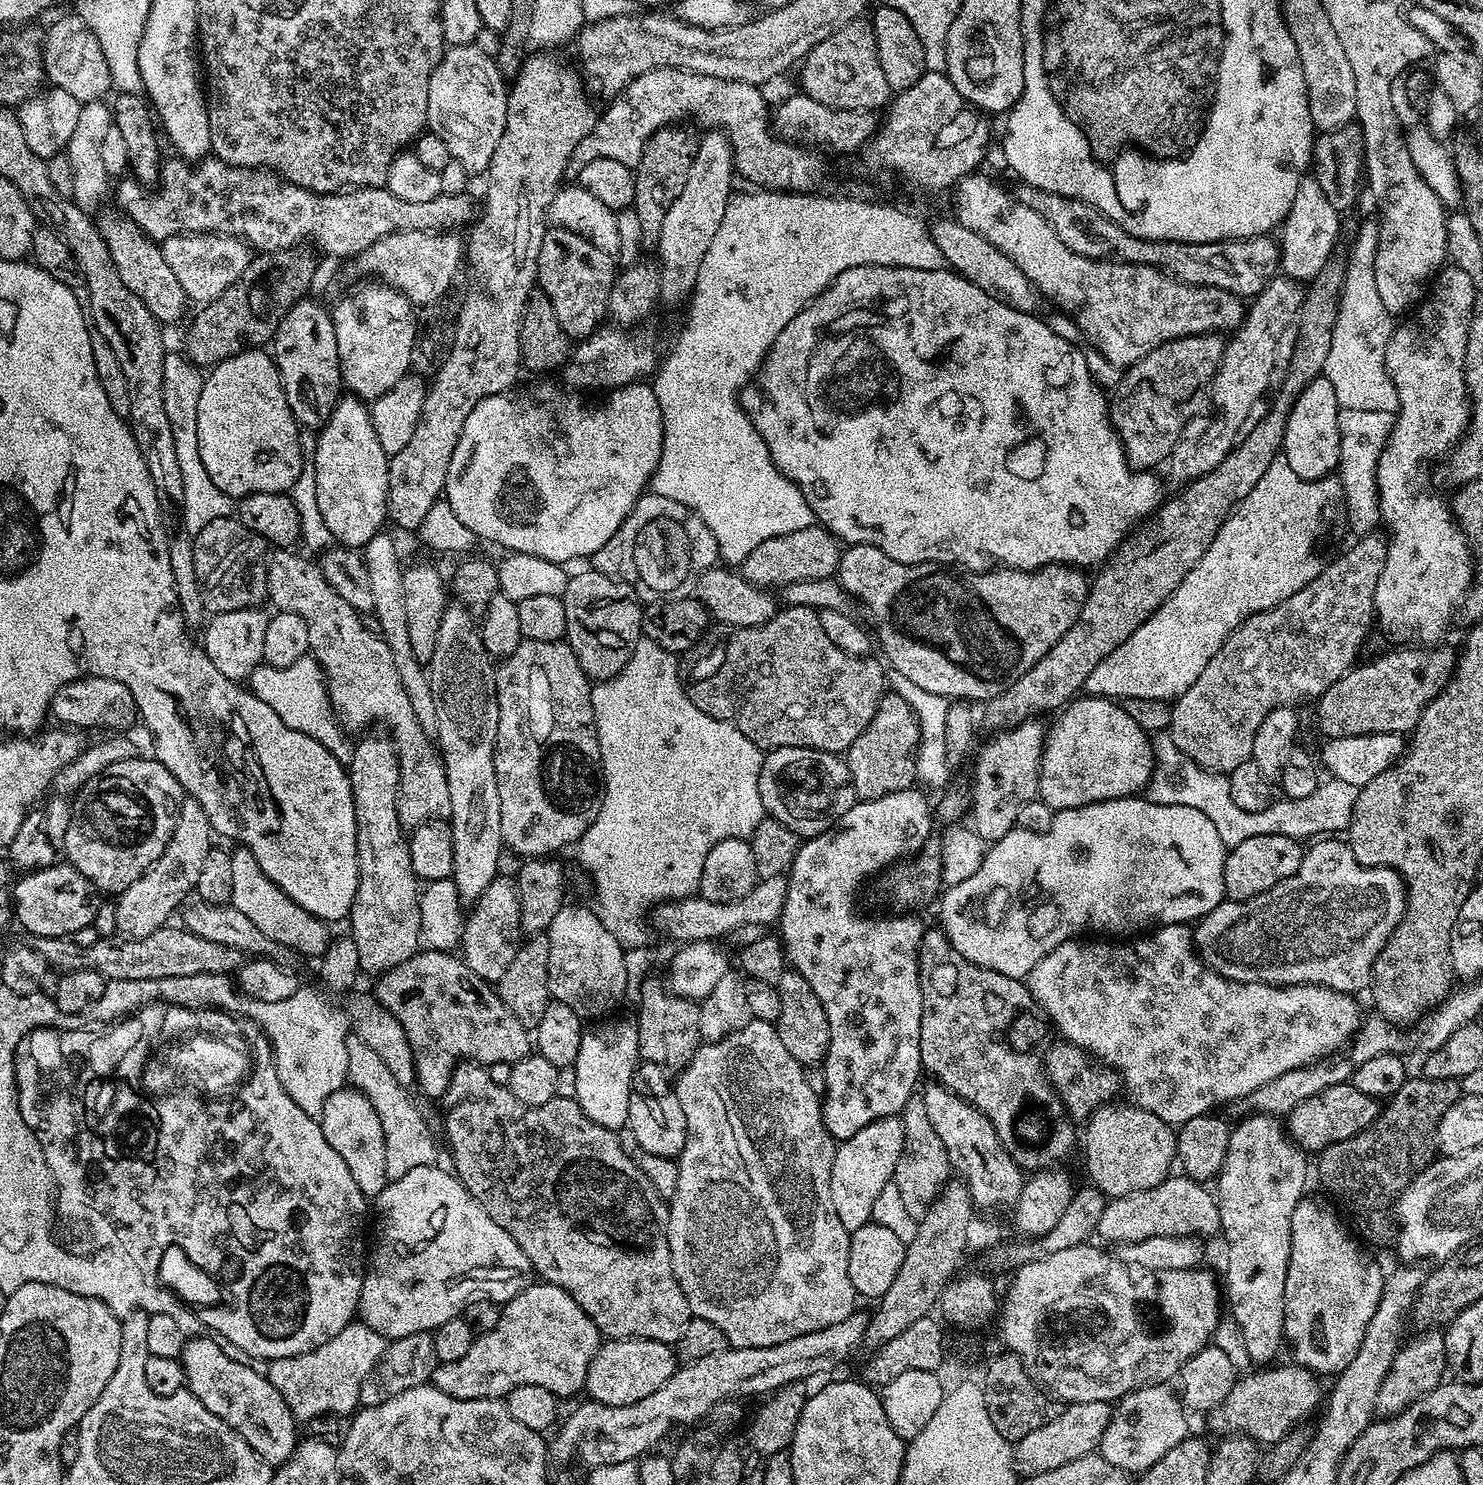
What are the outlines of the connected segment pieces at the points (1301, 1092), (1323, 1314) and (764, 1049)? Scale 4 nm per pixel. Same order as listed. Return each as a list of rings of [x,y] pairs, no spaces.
[[[1372,1014],[1369,1020],[1367,1017],[1361,1023],[1359,1032],[1356,1033],[1350,1047],[1347,1049],[1350,1063],[1346,1060],[1340,1060],[1341,1058],[1334,1058],[1316,1061],[1314,1064],[1308,1064],[1298,1070],[1286,1071],[1286,1073],[1279,1075],[1278,1078],[1274,1078],[1273,1081],[1266,1082],[1266,1086],[1260,1086],[1258,1090],[1250,1090],[1250,1094],[1231,1101],[1226,1108],[1226,1112],[1229,1112],[1227,1112],[1227,1115],[1229,1117],[1236,1116],[1235,1118],[1243,1118],[1253,1114],[1277,1118],[1287,1116],[1292,1112],[1294,1106],[1298,1106],[1298,1103],[1305,1101],[1306,1098],[1313,1097],[1314,1094],[1318,1094],[1332,1085],[1345,1083],[1351,1077],[1355,1065],[1367,1062],[1369,1058],[1375,1058],[1377,1054],[1399,1053],[1401,1051],[1400,1047],[1404,1044],[1400,1032],[1401,1029],[1397,1025],[1388,1023],[1379,1014]]]
[[[1305,1198],[1301,1200],[1298,1206],[1294,1206],[1294,1214],[1290,1218],[1290,1230],[1292,1237],[1290,1238],[1290,1266],[1286,1270],[1286,1294],[1284,1295],[1284,1335],[1287,1343],[1292,1344],[1292,1352],[1295,1363],[1302,1368],[1309,1368],[1317,1374],[1325,1374],[1324,1372],[1332,1372],[1331,1374],[1339,1374],[1342,1369],[1354,1358],[1354,1354],[1358,1354],[1358,1346],[1362,1346],[1362,1338],[1366,1334],[1366,1328],[1370,1326],[1370,1318],[1374,1318],[1374,1310],[1378,1310],[1378,1302],[1382,1298],[1382,1290],[1384,1289],[1385,1269],[1380,1269],[1366,1253],[1360,1249],[1361,1241],[1357,1239],[1351,1231],[1340,1225],[1340,1220],[1328,1208],[1323,1208],[1316,1200]]]
[[[752,1019],[742,1030],[730,1034],[725,1040],[701,1043],[687,1064],[679,1069],[678,1076],[680,1081],[674,1088],[674,1095],[682,1106],[682,1114],[686,1114],[688,1119],[688,1137],[678,1157],[678,1190],[670,1198],[668,1245],[674,1278],[678,1278],[682,1294],[686,1294],[693,1317],[714,1322],[734,1348],[778,1346],[778,1342],[790,1342],[790,1338],[798,1338],[798,1334],[810,1334],[810,1330],[822,1330],[826,1326],[834,1326],[834,1322],[842,1322],[842,1318],[857,1311],[858,1297],[848,1273],[850,1234],[846,1226],[842,1226],[830,1199],[830,1170],[834,1166],[837,1141],[826,1130],[822,1100],[810,1090],[805,1065],[798,1063],[794,1054],[786,1050],[782,1038],[778,1038],[775,1024]]]

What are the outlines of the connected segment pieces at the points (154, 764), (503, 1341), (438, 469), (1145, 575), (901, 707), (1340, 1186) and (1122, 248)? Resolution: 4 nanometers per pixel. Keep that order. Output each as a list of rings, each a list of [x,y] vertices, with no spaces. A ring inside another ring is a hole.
[[[137,758],[106,766],[102,774],[83,784],[71,801],[72,817],[62,849],[67,863],[79,870],[91,882],[92,887],[101,893],[124,892],[126,886],[130,886],[130,882],[138,882],[138,878],[142,878],[142,874],[154,862],[158,862],[158,858],[166,850],[174,834],[180,801],[185,799],[185,796],[185,789],[180,787],[178,778],[174,778],[174,774],[170,774],[170,770],[166,770],[166,766],[162,766],[155,758]]]
[[[533,1282],[527,1284],[518,1294],[514,1294],[514,1298],[506,1301],[500,1309],[498,1326],[494,1326],[494,1330],[489,1332],[479,1333],[476,1341],[472,1343],[470,1350],[463,1358],[458,1358],[458,1362],[437,1363],[436,1369],[432,1372],[431,1383],[435,1384],[438,1390],[442,1390],[442,1394],[450,1394],[450,1398],[458,1398],[459,1400],[498,1400],[509,1396],[517,1386],[546,1386],[546,1390],[550,1390],[556,1397],[564,1398],[564,1396],[574,1395],[575,1392],[583,1393],[585,1391],[586,1374],[590,1370],[590,1362],[601,1343],[602,1337],[598,1326],[594,1326],[594,1322],[586,1314],[586,1310],[582,1310],[582,1306],[578,1306],[578,1302],[574,1302],[574,1298],[570,1298],[570,1294],[566,1294],[566,1290],[562,1290],[553,1284]]]
[[[540,50],[532,55],[521,63],[520,71],[515,73],[513,79],[516,81],[511,81],[506,126],[502,130],[502,138],[498,138],[494,158],[490,158],[486,173],[486,179],[489,180],[488,193],[484,196],[484,204],[482,200],[478,219],[471,225],[472,233],[466,236],[466,264],[472,267],[472,280],[476,283],[477,292],[470,293],[460,308],[456,318],[456,333],[452,340],[450,336],[450,347],[427,389],[422,414],[410,442],[406,442],[405,448],[398,450],[398,454],[394,454],[388,461],[388,520],[408,532],[415,533],[426,514],[430,514],[430,506],[441,499],[450,470],[450,458],[454,458],[454,446],[458,446],[458,438],[462,434],[462,426],[466,426],[466,418],[470,418],[470,410],[474,410],[474,406],[486,398],[509,391],[522,373],[522,314],[538,284],[538,250],[542,250],[548,207],[550,202],[554,202],[554,194],[562,187],[560,179],[565,179],[568,159],[570,154],[574,154],[574,146],[578,146],[578,142],[582,142],[582,138],[594,130],[598,119],[597,109],[592,109],[584,93],[579,71],[576,73],[574,69],[567,68],[562,61],[548,56],[552,54],[547,51]]]
[[[1333,258],[1318,270],[1318,274],[1307,285],[1304,301],[1298,317],[1298,342],[1294,342],[1294,355],[1290,357],[1290,366],[1275,389],[1276,397],[1268,408],[1268,413],[1243,433],[1242,439],[1232,453],[1214,470],[1204,476],[1185,483],[1177,496],[1163,501],[1155,513],[1132,529],[1124,541],[1116,547],[1116,551],[1108,557],[1100,572],[1091,581],[1088,596],[1084,600],[1082,610],[1076,621],[1018,678],[1006,691],[987,701],[984,720],[992,730],[1012,728],[1029,717],[1036,718],[1039,712],[1059,710],[1083,689],[1086,678],[1090,676],[1094,666],[1106,658],[1174,590],[1178,590],[1178,582],[1190,574],[1194,562],[1206,554],[1210,542],[1218,534],[1218,530],[1226,522],[1229,512],[1240,503],[1254,486],[1258,486],[1258,478],[1270,470],[1272,461],[1281,455],[1286,430],[1286,418],[1302,390],[1316,376],[1323,376],[1326,357],[1330,354],[1330,342],[1334,339],[1334,322],[1338,322],[1338,306],[1342,286],[1346,278],[1348,265],[1343,259]]]
[[[885,691],[876,707],[876,717],[854,738],[848,747],[846,763],[850,770],[852,785],[860,800],[882,798],[898,790],[906,790],[917,783],[916,751],[919,750],[919,720],[914,710],[898,693]]]
[[[1423,1074],[1417,1076],[1417,1080],[1415,1078],[1405,1080],[1403,1086],[1393,1096],[1387,1097],[1379,1116],[1373,1124],[1366,1126],[1366,1130],[1354,1134],[1354,1138],[1346,1138],[1342,1142],[1326,1146],[1314,1160],[1315,1179],[1317,1176],[1321,1186],[1334,1199],[1340,1200],[1341,1206],[1352,1215],[1352,1220],[1356,1223],[1355,1231],[1372,1244],[1384,1244],[1387,1240],[1389,1243],[1393,1239],[1394,1216],[1390,1209],[1395,1205],[1402,1189],[1411,1184],[1413,1178],[1427,1164],[1432,1163],[1434,1159],[1432,1148],[1434,1152],[1434,1137],[1437,1135],[1440,1119],[1462,1095],[1459,1080],[1429,1080]]]
[[[1017,183],[1014,195],[1022,206],[1030,206],[1034,214],[1042,214],[1050,222],[1050,230],[1074,250],[1091,260],[1120,260],[1124,264],[1145,264],[1159,268],[1176,280],[1198,286],[1210,286],[1233,292],[1241,298],[1255,298],[1281,271],[1280,245],[1271,235],[1242,236],[1238,240],[1214,242],[1174,242],[1173,240],[1143,240],[1130,234],[1097,208],[1062,194],[1047,192],[1032,184]]]

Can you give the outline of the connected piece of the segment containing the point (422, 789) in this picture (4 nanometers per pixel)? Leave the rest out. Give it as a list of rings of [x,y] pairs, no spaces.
[[[276,550],[267,557],[266,563],[268,565],[268,595],[267,599],[272,600],[273,609],[281,612],[293,612],[302,618],[302,622],[306,622],[306,626],[310,630],[310,646],[308,651],[313,660],[320,663],[320,668],[324,672],[324,684],[328,687],[328,697],[332,703],[332,708],[336,711],[336,718],[340,721],[345,729],[353,730],[352,728],[364,728],[367,724],[372,724],[377,720],[380,724],[385,724],[387,735],[390,737],[393,744],[396,746],[396,753],[398,754],[398,762],[400,763],[400,793],[398,794],[398,818],[400,825],[406,830],[411,830],[422,826],[422,822],[427,820],[448,820],[451,817],[450,810],[450,786],[446,782],[446,770],[444,769],[444,761],[441,760],[437,745],[434,743],[433,737],[426,734],[426,730],[422,730],[422,726],[418,724],[418,717],[414,715],[414,706],[410,703],[410,697],[406,695],[406,690],[402,686],[402,678],[398,678],[398,669],[394,666],[394,657],[390,655],[390,646],[386,646],[383,636],[377,634],[371,627],[367,628],[363,624],[361,613],[354,611],[350,606],[350,602],[345,602],[336,591],[330,587],[330,582],[326,582],[326,578],[321,574],[319,567],[315,563],[312,564],[307,560],[307,555],[299,556],[296,550]]]

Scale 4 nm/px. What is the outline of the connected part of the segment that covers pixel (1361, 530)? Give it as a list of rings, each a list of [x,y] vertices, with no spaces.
[[[1341,408],[1338,416],[1339,434],[1339,458],[1340,464],[1337,475],[1341,486],[1342,502],[1346,504],[1346,520],[1353,537],[1368,536],[1377,531],[1381,525],[1380,492],[1377,490],[1377,462],[1380,460],[1381,452],[1385,442],[1392,432],[1395,424],[1395,413],[1384,410],[1346,410]]]

